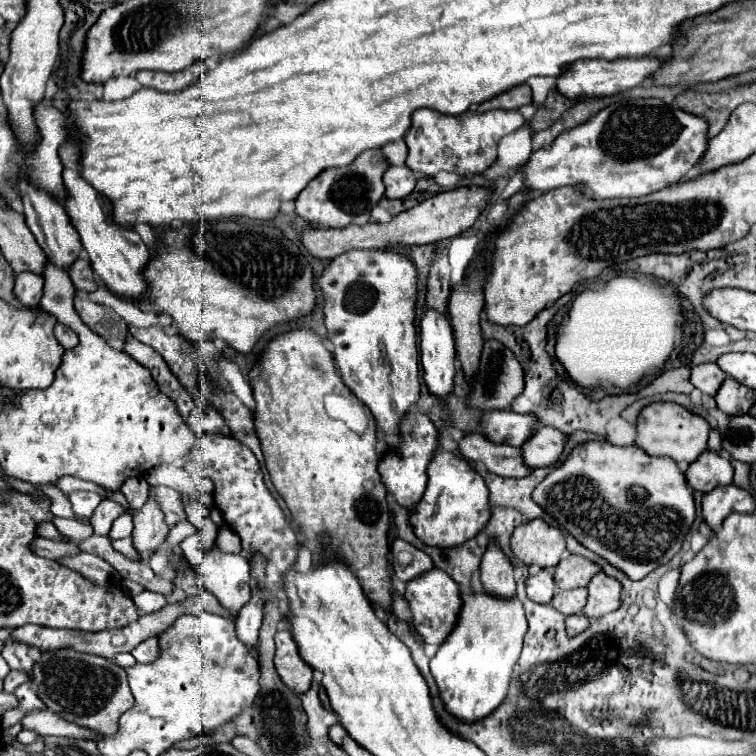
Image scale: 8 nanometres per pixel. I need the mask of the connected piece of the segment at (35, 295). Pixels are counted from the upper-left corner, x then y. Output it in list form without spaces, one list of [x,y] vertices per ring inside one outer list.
[[[22,272],[16,276],[16,284],[14,284],[14,296],[16,300],[26,306],[26,308],[34,308],[40,304],[42,298],[42,288],[44,288],[44,278],[36,276],[32,272]]]

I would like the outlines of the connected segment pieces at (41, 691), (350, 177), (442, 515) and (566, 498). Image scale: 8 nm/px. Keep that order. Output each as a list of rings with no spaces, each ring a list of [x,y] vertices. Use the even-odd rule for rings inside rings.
[[[74,648],[42,652],[40,660],[32,666],[32,682],[38,698],[52,712],[60,714],[68,722],[92,728],[106,736],[116,732],[120,716],[128,712],[134,702],[124,670],[114,666],[114,662],[106,662],[102,656],[76,652]]]
[[[370,150],[370,162],[358,158],[344,168],[328,168],[318,174],[296,198],[296,214],[318,228],[346,228],[350,224],[366,224],[370,218],[370,208],[378,204],[384,194],[382,174],[388,162],[382,158],[380,150]]]
[[[442,444],[436,446],[432,454],[432,464],[428,464],[428,484],[420,502],[410,510],[410,524],[414,534],[428,546],[452,548],[470,540],[484,528],[490,516],[488,488],[482,476],[470,468],[470,464],[456,456],[456,452],[446,450]]]
[[[596,440],[576,446],[564,464],[536,486],[534,500],[580,544],[624,570],[632,580],[640,580],[658,566],[668,564],[680,552],[696,518],[692,492],[682,468],[672,458],[650,456],[638,446],[614,446]]]

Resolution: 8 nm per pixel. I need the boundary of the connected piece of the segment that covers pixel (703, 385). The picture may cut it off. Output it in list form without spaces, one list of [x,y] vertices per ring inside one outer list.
[[[708,362],[708,364],[700,364],[700,366],[694,366],[694,368],[692,368],[692,378],[690,378],[690,382],[692,382],[700,392],[714,396],[726,378],[728,378],[728,374],[726,374],[724,370],[720,370],[718,364]]]

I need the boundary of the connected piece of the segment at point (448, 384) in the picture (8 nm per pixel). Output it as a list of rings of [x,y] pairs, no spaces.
[[[426,310],[420,320],[420,362],[424,368],[426,388],[438,400],[444,400],[446,396],[450,396],[450,392],[454,388],[454,376],[456,376],[454,358],[456,358],[454,336],[452,336],[452,328],[450,328],[448,318],[440,316],[438,312]]]

